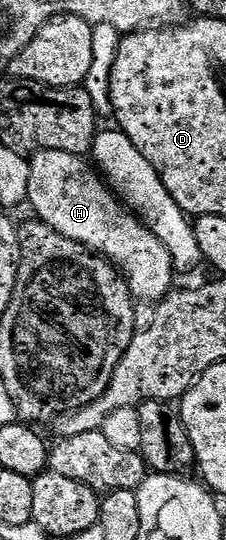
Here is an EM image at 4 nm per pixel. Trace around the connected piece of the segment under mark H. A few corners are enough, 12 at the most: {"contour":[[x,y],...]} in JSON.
{"contour":[[87,158],[30,159],[27,206],[103,255],[137,300],[173,290],[166,245]]}

